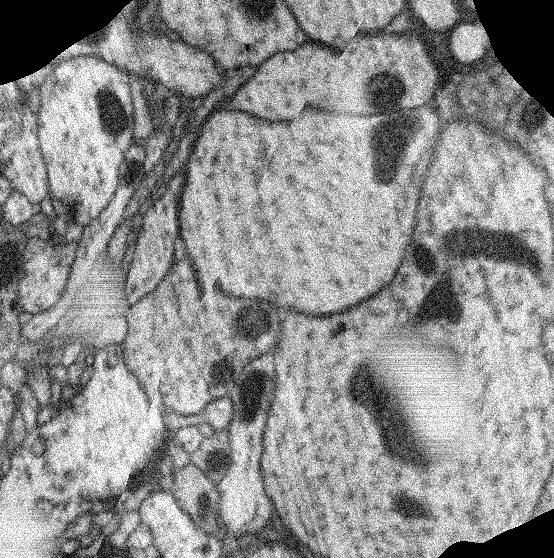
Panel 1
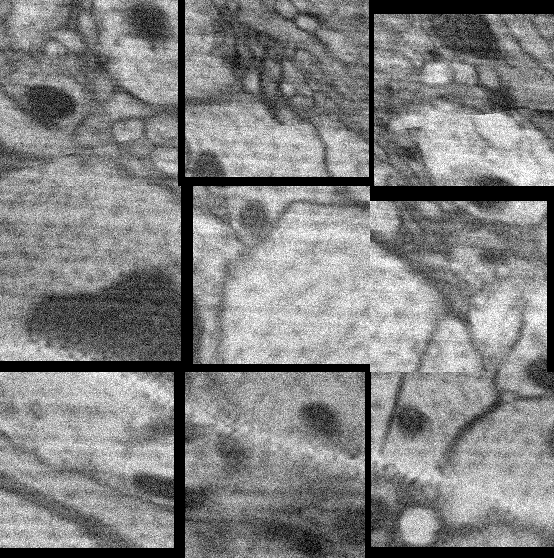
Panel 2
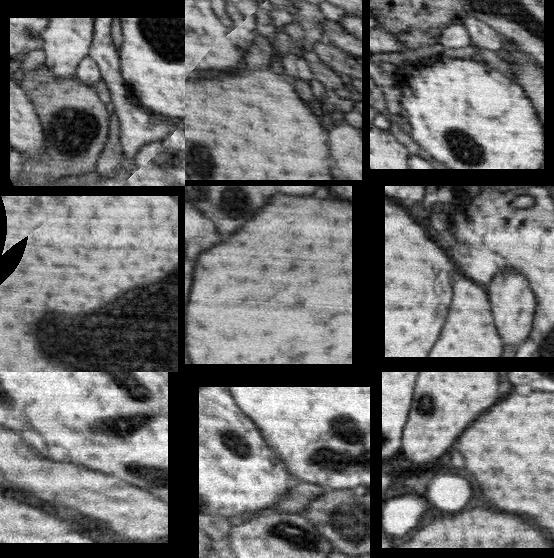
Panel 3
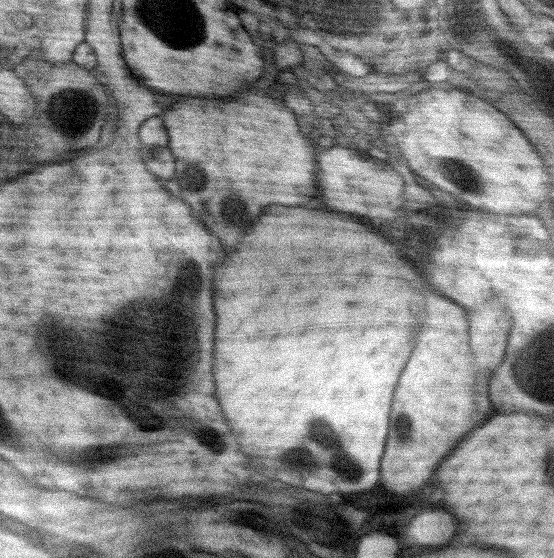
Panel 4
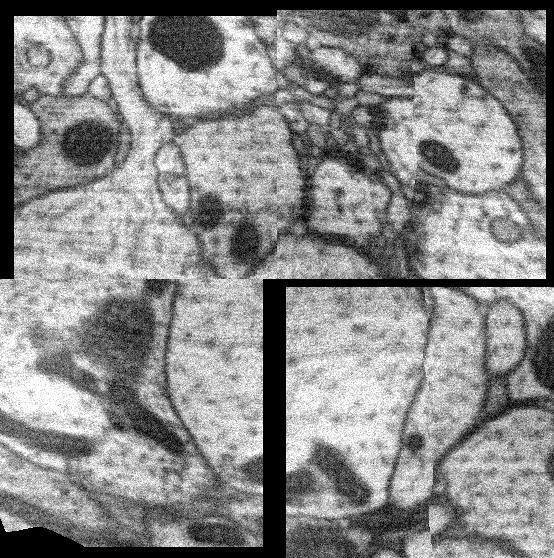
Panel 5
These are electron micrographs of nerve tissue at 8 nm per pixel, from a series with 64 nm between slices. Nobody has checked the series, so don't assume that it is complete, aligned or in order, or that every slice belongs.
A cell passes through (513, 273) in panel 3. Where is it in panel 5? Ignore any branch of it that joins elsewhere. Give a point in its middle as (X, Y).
(508, 348)

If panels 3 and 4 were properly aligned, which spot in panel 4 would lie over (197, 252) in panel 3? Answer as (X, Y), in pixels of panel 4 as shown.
(212, 277)

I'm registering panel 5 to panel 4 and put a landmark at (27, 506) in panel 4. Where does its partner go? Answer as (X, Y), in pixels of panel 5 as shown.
(23, 483)

